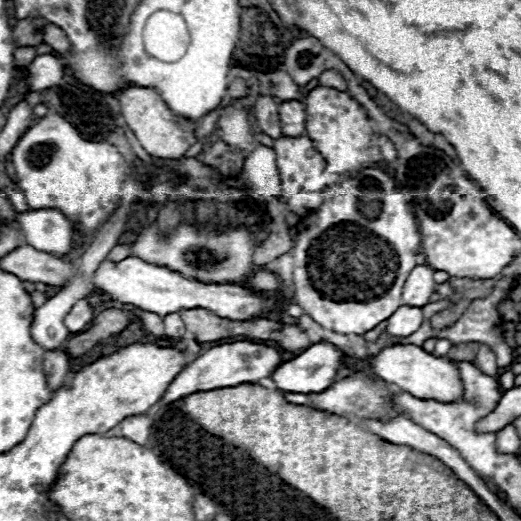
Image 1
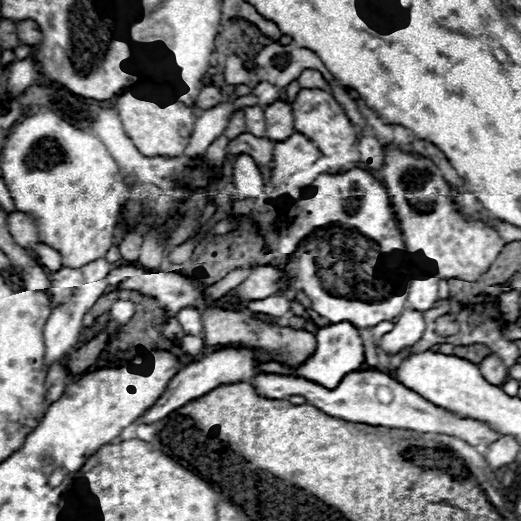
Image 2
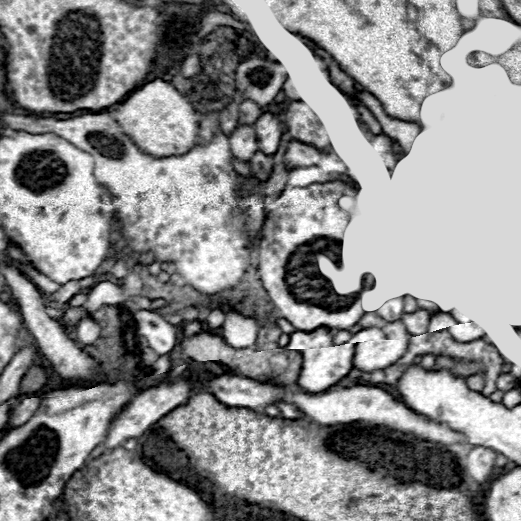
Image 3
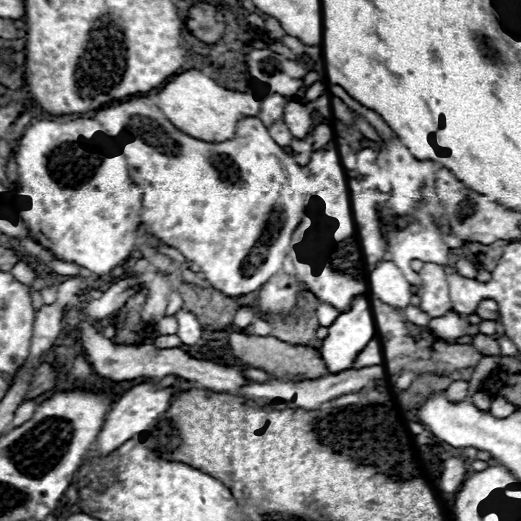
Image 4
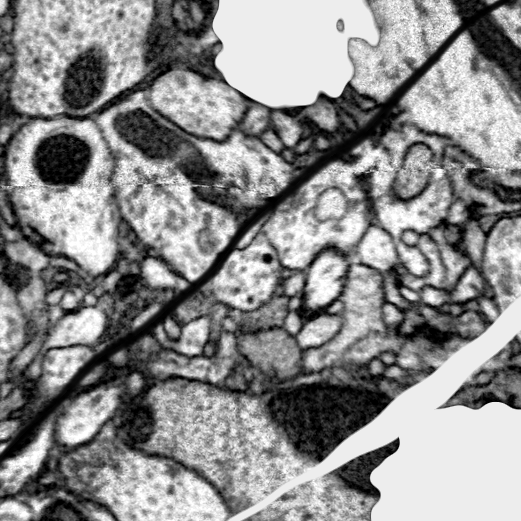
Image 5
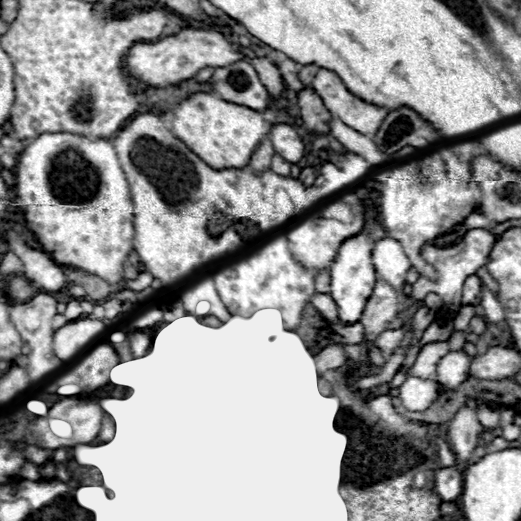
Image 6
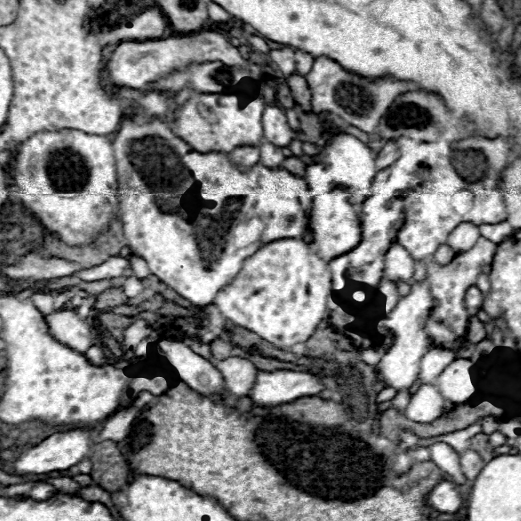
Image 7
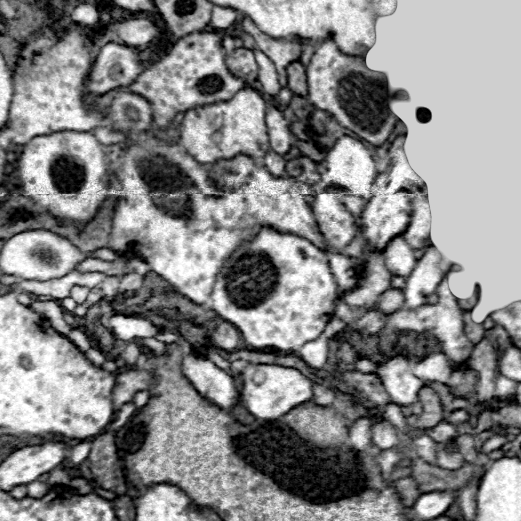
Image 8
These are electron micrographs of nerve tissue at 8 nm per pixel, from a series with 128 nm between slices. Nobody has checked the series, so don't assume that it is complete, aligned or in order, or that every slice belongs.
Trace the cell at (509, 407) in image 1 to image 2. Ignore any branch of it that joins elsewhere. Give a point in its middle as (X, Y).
(359, 399)

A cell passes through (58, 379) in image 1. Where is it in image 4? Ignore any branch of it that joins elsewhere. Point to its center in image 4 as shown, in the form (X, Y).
(26, 412)

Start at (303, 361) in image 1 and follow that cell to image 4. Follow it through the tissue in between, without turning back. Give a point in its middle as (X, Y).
(351, 333)

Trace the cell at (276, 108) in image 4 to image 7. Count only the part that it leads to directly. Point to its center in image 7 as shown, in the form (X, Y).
(246, 158)

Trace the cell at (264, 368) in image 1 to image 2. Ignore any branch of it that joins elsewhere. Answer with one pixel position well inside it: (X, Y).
(223, 367)

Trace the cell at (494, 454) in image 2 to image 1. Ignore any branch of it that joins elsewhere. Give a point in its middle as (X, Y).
(508, 442)

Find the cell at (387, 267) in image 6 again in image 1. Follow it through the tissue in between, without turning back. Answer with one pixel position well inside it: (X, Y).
(416, 293)

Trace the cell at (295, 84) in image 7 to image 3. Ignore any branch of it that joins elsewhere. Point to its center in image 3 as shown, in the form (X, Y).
(306, 123)

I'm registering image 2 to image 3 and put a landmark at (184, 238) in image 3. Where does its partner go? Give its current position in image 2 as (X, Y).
(194, 228)

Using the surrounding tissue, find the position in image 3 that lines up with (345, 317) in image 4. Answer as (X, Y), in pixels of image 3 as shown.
(309, 332)

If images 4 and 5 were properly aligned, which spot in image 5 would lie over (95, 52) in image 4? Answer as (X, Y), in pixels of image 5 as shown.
(87, 52)

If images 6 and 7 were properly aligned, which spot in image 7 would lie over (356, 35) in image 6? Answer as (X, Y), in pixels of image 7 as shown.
(350, 24)

